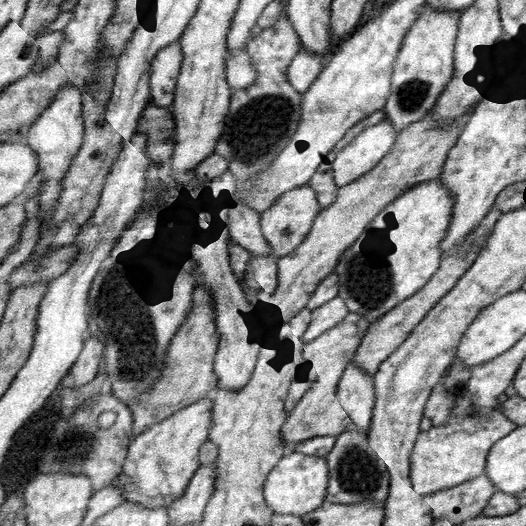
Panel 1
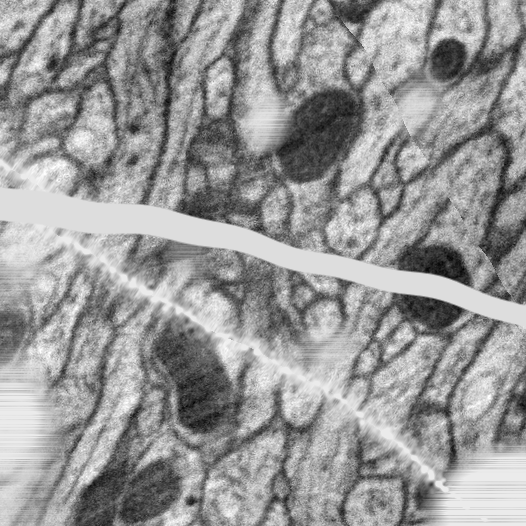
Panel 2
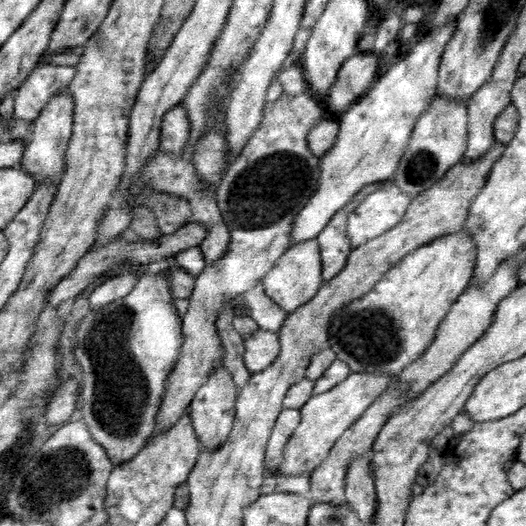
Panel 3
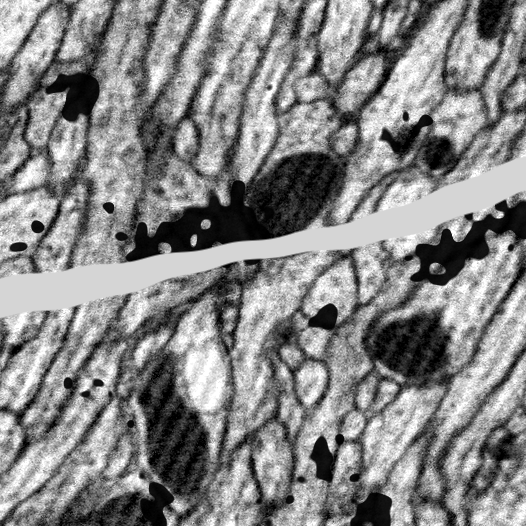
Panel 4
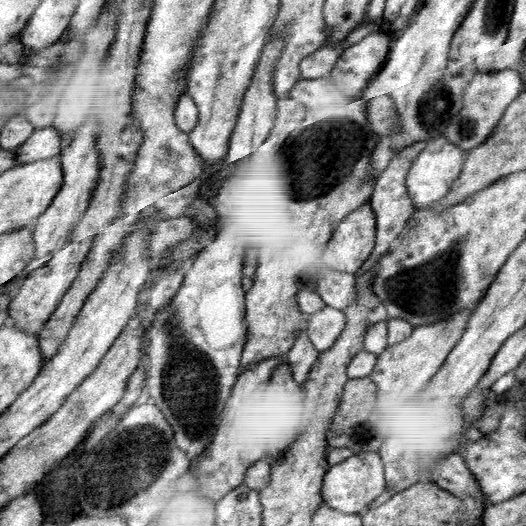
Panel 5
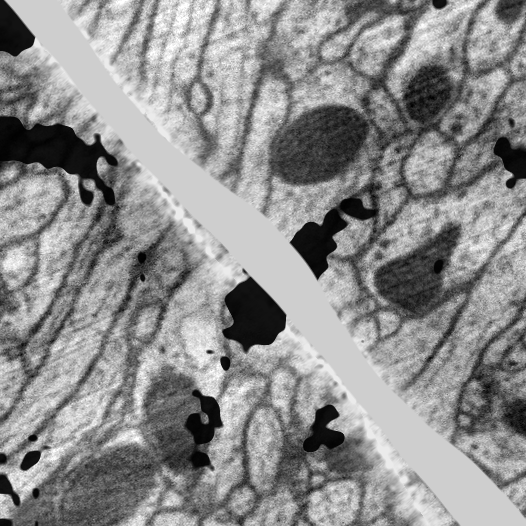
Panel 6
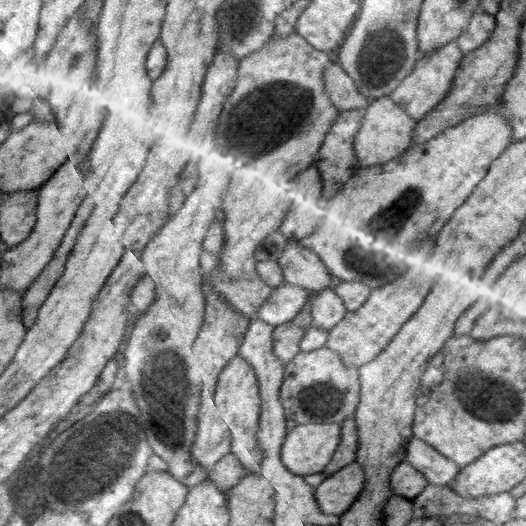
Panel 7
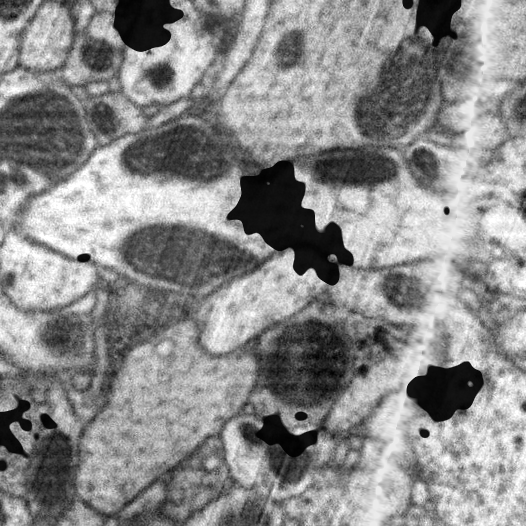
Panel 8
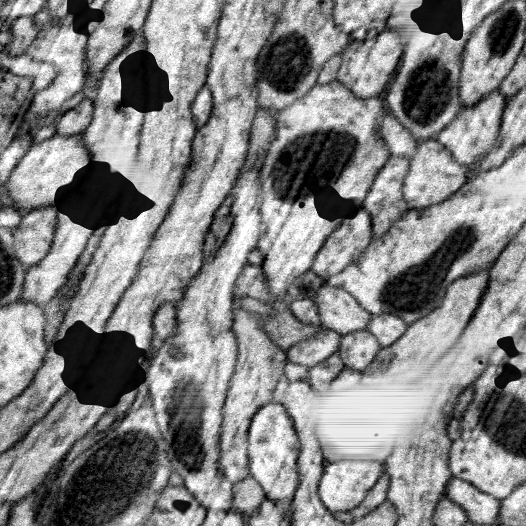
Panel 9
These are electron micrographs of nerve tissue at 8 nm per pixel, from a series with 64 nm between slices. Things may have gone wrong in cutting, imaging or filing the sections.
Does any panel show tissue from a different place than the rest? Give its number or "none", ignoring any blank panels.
8

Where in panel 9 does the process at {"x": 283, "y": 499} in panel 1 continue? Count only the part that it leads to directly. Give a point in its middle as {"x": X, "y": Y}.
{"x": 345, "y": 485}

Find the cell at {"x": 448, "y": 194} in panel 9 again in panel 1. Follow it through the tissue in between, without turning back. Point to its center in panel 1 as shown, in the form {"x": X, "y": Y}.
{"x": 373, "y": 145}

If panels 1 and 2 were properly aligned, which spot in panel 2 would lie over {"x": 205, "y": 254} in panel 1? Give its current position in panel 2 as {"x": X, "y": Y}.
{"x": 245, "y": 276}

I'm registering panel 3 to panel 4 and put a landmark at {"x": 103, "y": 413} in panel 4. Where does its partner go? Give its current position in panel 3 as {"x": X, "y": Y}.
{"x": 53, "y": 359}

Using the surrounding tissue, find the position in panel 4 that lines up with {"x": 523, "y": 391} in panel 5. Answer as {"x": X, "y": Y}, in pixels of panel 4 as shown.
{"x": 512, "y": 442}

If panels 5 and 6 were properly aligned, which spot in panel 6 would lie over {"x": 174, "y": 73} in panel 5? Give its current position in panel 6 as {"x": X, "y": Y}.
{"x": 185, "y": 58}

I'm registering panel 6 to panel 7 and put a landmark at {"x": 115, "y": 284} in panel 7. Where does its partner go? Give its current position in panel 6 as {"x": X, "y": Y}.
{"x": 123, "y": 321}

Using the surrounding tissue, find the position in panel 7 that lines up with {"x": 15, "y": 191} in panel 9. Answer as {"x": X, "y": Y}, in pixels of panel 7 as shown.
{"x": 1, "y": 169}

